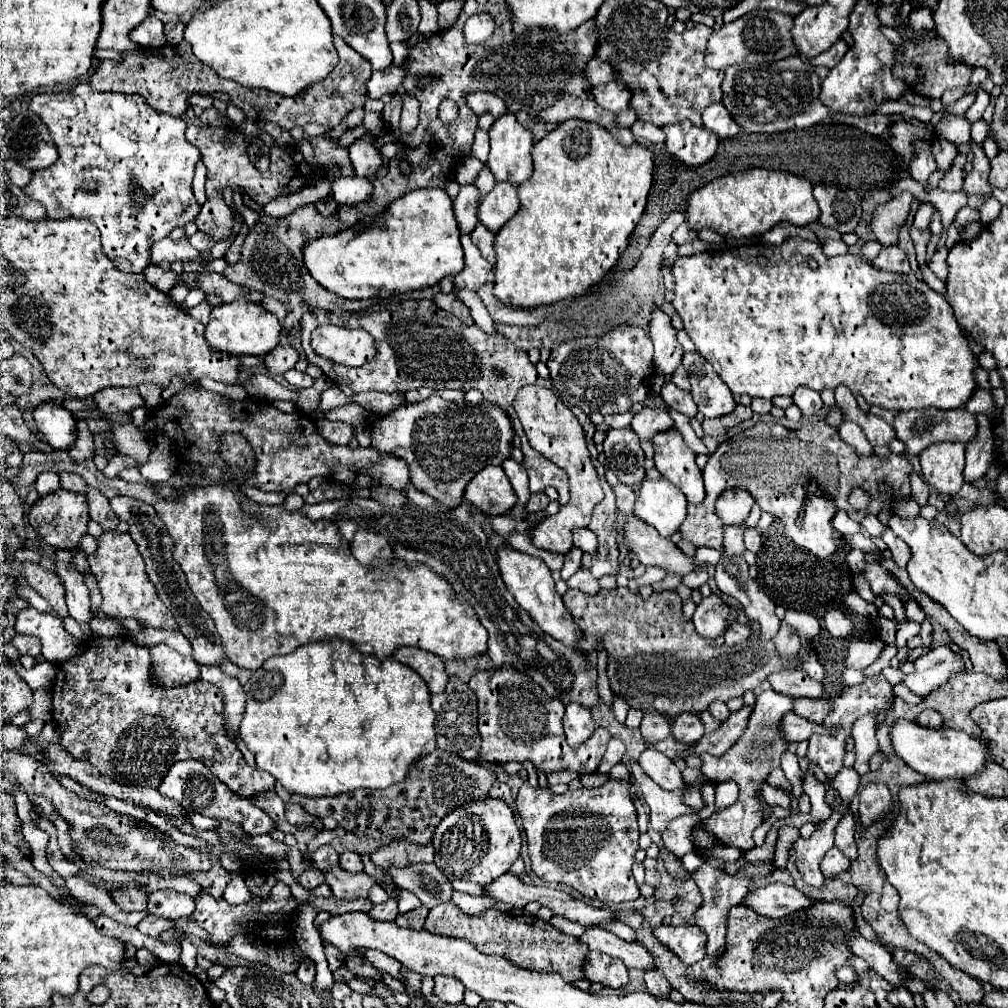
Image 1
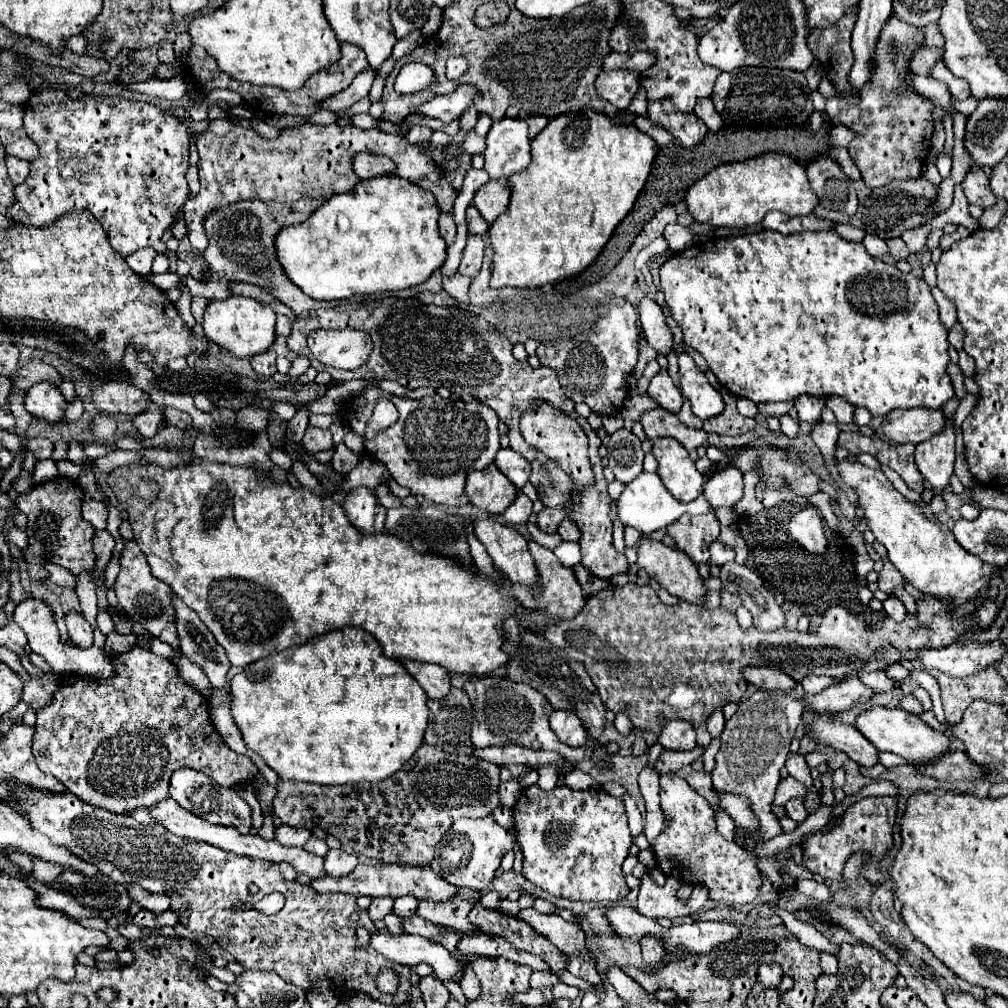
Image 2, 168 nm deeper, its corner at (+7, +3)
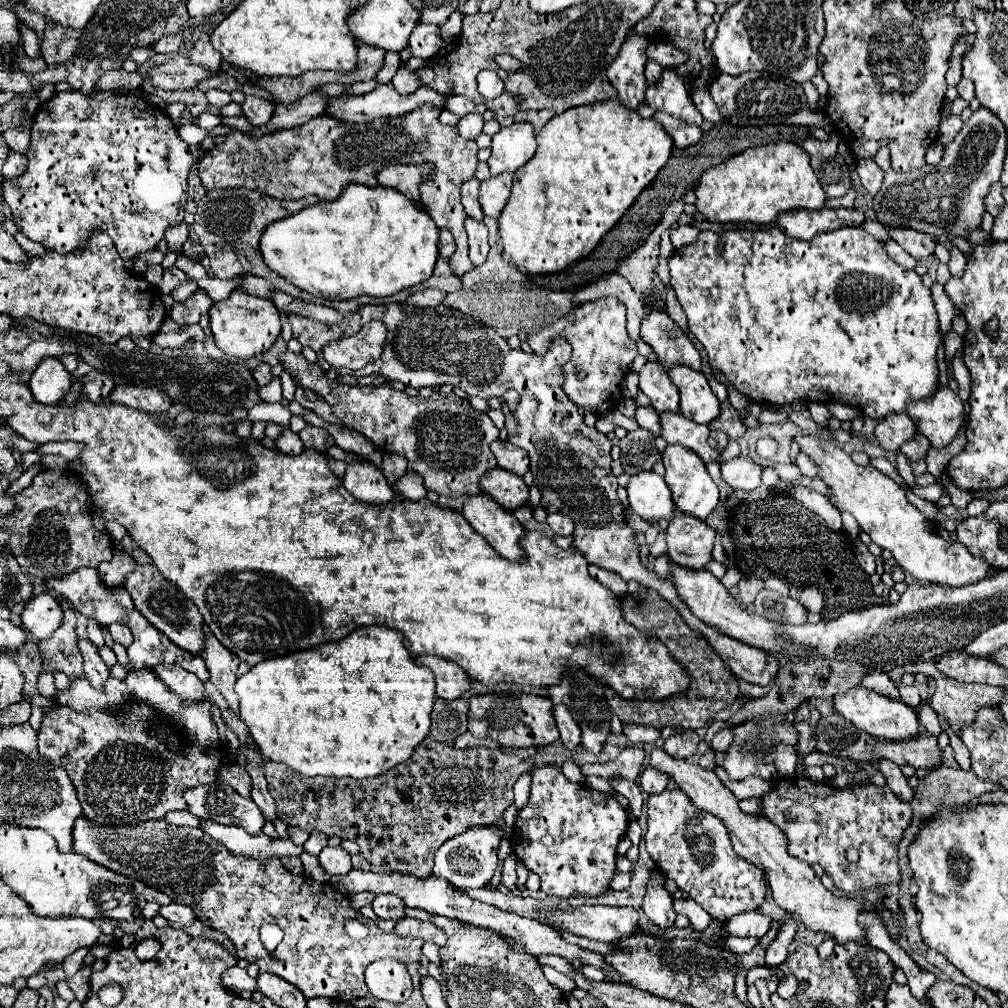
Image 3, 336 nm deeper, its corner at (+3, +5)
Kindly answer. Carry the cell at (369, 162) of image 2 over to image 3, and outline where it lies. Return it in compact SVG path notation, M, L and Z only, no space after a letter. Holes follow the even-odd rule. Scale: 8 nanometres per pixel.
M392 164L392 166L384 166L380 172L376 172L376 180L382 186L400 190L410 200L420 200L418 184L420 184L420 180L426 180L430 174L432 174L430 164L422 164L422 166Z

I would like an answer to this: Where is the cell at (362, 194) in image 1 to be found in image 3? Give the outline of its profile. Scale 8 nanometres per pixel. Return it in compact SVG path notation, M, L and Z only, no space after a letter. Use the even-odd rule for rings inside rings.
M350 184L348 188L344 188L344 192L328 202L328 200L320 200L284 220L276 220L272 222L264 234L262 234L262 240L260 240L260 250L262 250L262 256L268 264L268 268L272 268L276 274L284 276L288 282L292 282L294 286L298 286L300 290L312 294L312 296L318 296L318 298L328 298L328 300L348 300L348 298L356 298L356 296L392 296L400 290L406 290L410 286L416 286L416 284L422 284L426 282L432 272L434 272L434 266L436 266L436 260L438 260L438 238L440 238L440 228L436 226L436 222L430 218L430 214L418 206L416 202L408 200L402 192L394 190L394 188L388 188L388 186L374 186L374 188L368 188L368 186L362 186L362 184Z

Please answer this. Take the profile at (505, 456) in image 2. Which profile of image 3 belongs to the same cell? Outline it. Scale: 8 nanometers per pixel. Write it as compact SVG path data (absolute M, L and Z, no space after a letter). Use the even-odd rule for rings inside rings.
M496 440L496 442L492 442L492 452L494 452L500 468L514 472L518 476L524 476L528 472L530 460L528 460L528 454L522 448L516 448L510 442Z

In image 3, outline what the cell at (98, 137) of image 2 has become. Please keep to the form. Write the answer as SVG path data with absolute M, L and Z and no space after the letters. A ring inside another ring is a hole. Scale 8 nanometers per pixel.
M58 92L58 94L54 94L48 102L44 102L38 108L38 112L34 116L34 124L32 124L32 140L30 140L30 144L32 146L26 152L26 158L30 160L28 170L22 176L18 176L18 178L4 180L2 188L4 188L6 204L8 204L10 212L12 212L12 220L18 226L18 230L22 230L30 240L40 242L44 248L52 248L52 250L62 252L62 254L64 252L72 252L74 248L84 244L84 240L88 238L88 234L92 230L102 230L114 240L120 258L124 262L134 262L138 254L144 254L144 252L150 252L150 250L156 248L156 244L164 238L166 228L182 222L182 218L184 218L184 204L186 204L186 198L188 198L188 182L186 180L188 180L190 168L200 160L200 150L198 150L198 146L186 144L178 136L170 116L164 110L156 108L154 104L150 104L148 100L144 100L144 98L136 98L132 94L118 94L108 98L108 100L98 102L98 100L92 100L92 98L84 96L82 92Z

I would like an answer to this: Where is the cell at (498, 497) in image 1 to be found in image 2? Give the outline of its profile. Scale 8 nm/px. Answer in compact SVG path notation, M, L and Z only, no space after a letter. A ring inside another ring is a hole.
M494 466L472 470L466 478L466 496L488 514L502 514L518 496L518 488Z

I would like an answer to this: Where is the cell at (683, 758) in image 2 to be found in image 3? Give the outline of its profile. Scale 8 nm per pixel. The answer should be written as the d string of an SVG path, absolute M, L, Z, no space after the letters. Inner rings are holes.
M646 766L642 776L640 776L640 788L648 794L660 794L668 786L668 776L666 772L660 772L658 768Z

